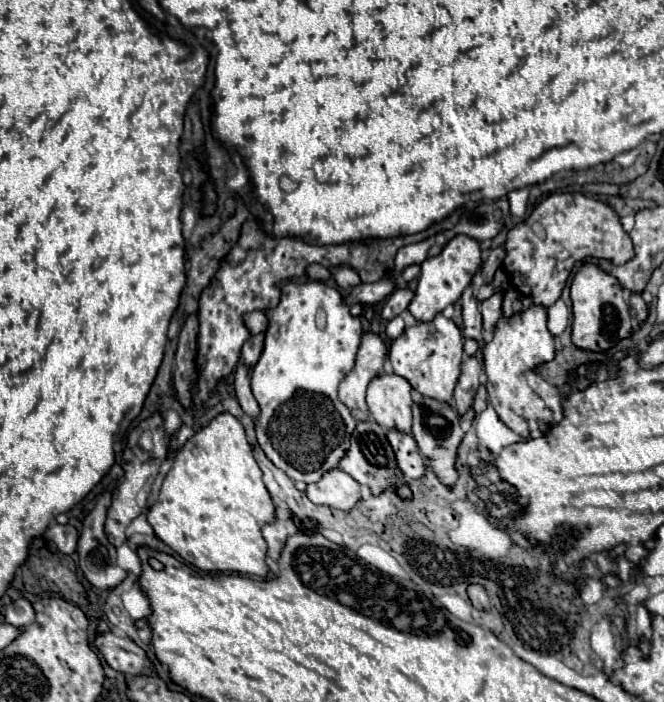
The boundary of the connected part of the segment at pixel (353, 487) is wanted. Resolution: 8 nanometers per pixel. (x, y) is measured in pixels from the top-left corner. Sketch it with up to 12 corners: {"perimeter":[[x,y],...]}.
{"perimeter":[[339,467],[307,485],[317,505],[353,509],[361,485]]}

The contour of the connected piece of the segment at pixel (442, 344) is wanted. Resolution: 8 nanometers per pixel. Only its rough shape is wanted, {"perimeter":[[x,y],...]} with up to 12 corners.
{"perimeter":[[439,313],[407,327],[391,369],[421,395],[453,401],[463,335]]}

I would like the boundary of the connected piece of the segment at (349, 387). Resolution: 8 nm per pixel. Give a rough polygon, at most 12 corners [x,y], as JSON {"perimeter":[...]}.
{"perimeter":[[365,331],[339,399],[365,421],[367,385],[383,373],[385,341]]}

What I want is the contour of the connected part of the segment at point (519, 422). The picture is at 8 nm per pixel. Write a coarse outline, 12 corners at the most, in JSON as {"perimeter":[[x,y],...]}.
{"perimeter":[[547,311],[501,317],[483,347],[489,403],[529,437],[553,413],[523,377],[551,361]]}

